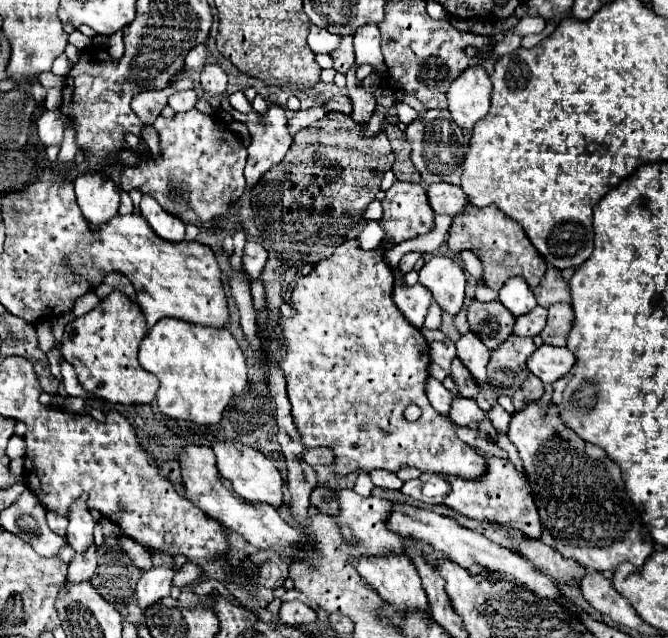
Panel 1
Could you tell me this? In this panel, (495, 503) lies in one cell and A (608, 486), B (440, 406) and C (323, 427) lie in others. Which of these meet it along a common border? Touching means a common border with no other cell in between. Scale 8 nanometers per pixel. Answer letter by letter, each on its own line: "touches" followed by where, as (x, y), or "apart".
A: touches (535, 502)
B: apart
C: touches (479, 474)

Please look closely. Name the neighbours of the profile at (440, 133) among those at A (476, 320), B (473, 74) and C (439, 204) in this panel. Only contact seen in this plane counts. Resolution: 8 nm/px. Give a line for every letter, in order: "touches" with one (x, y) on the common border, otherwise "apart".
A: apart
B: touches (456, 121)
C: touches (441, 182)

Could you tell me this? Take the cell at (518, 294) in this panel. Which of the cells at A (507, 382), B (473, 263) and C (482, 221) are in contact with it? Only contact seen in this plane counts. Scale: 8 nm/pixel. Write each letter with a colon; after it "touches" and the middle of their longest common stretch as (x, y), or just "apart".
A: apart
B: apart
C: touches (522, 280)

